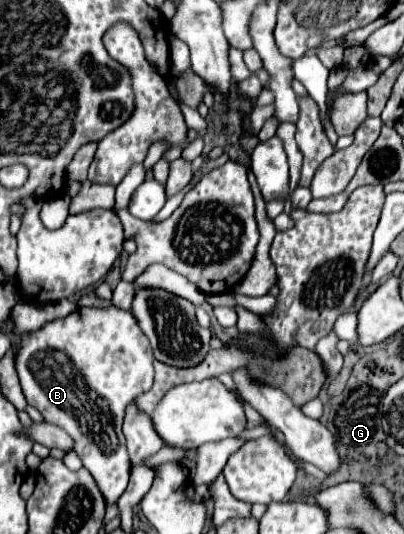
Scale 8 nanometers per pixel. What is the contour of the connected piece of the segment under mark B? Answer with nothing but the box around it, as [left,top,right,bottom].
[16,307,154,505]

